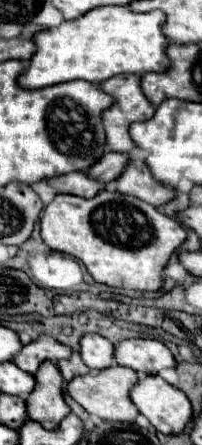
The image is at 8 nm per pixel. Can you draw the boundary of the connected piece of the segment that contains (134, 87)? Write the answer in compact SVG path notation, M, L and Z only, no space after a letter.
M119 74L117 78L109 78L109 82L101 82L99 88L111 98L115 98L115 104L111 104L101 114L109 150L115 150L115 152L133 150L135 142L127 132L129 124L137 120L147 120L155 112L151 102L141 92L139 76Z

